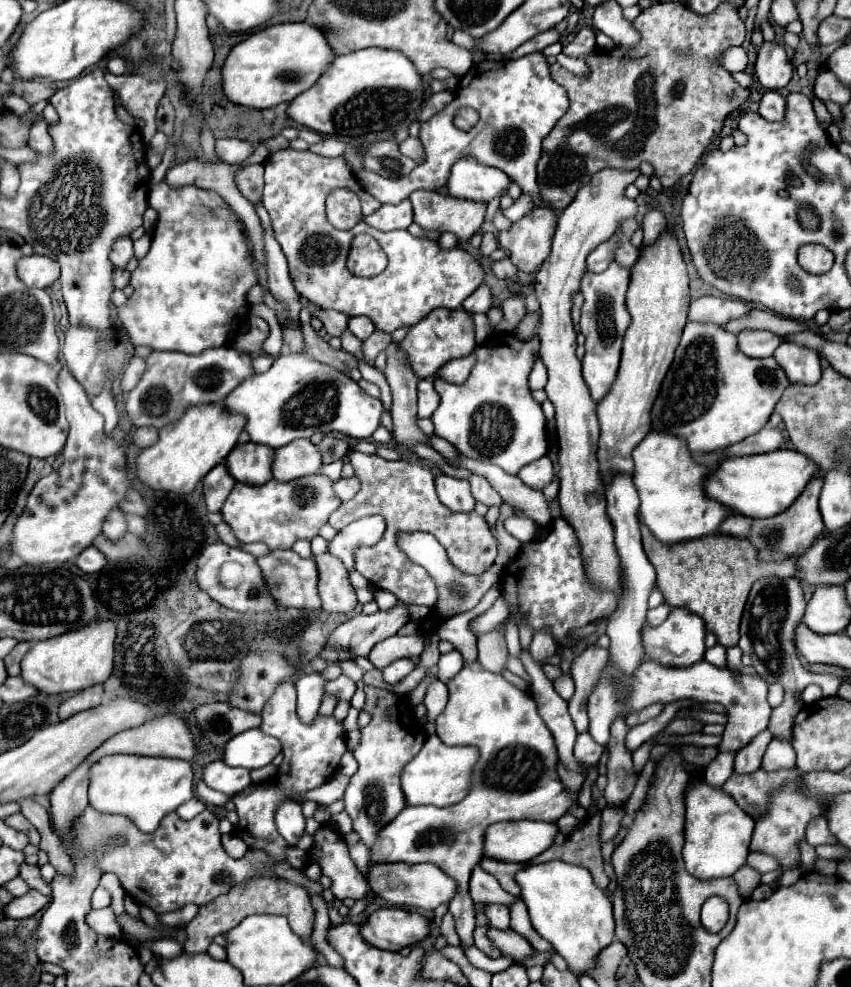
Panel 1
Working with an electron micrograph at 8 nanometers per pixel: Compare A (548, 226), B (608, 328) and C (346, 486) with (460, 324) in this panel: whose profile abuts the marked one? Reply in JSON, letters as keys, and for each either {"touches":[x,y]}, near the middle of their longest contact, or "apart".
{"A":"apart","B":"apart","C":"apart"}

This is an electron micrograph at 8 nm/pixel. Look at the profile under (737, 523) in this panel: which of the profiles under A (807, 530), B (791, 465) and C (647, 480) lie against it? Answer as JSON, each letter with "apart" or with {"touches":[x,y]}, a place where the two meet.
{"A":{"touches":[751,528]},"B":{"touches":[743,515]},"C":{"touches":[721,522]}}

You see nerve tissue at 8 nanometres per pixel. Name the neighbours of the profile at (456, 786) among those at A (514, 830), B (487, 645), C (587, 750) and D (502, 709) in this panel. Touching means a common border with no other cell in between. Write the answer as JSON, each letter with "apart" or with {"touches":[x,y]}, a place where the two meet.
{"A":"apart","B":"apart","C":"apart","D":{"touches":[470,777]}}

